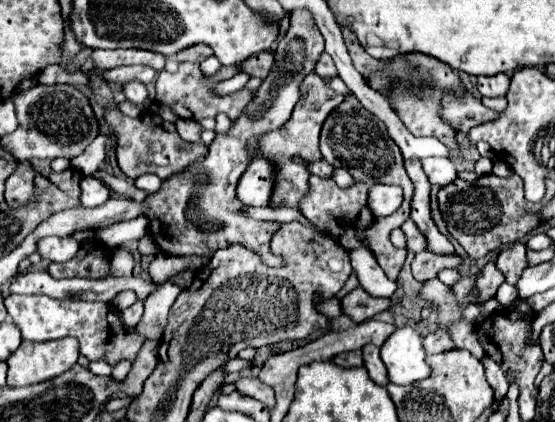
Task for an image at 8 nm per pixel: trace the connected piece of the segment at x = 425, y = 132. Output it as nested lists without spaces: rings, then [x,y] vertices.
[[[342,28],[342,34],[344,34],[344,40],[348,44],[352,62],[356,64],[356,70],[362,76],[368,78],[376,70],[388,74],[392,86],[390,86],[390,92],[386,98],[388,98],[390,106],[394,108],[394,112],[398,114],[398,118],[404,122],[404,126],[414,136],[436,136],[438,140],[448,144],[450,150],[460,150],[460,146],[456,142],[456,130],[452,128],[452,124],[448,120],[444,120],[440,116],[444,94],[452,94],[452,96],[466,94],[466,88],[464,88],[464,84],[454,68],[450,68],[442,60],[438,60],[434,56],[426,56],[422,52],[398,54],[398,56],[388,58],[388,60],[378,60],[378,58],[372,58],[364,48],[360,48],[360,40],[358,40],[356,32],[352,32],[350,28]]]

